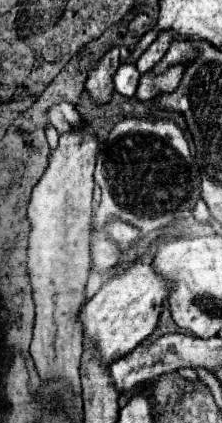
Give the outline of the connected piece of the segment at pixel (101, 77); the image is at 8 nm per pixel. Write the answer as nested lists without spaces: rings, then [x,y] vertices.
[[[110,51],[90,71],[88,81],[86,81],[86,89],[88,89],[88,93],[90,93],[90,97],[92,97],[92,101],[96,105],[110,103],[112,93],[114,93],[114,81],[112,79],[114,79],[114,73],[116,73],[118,65],[120,65],[118,53],[116,51]]]

